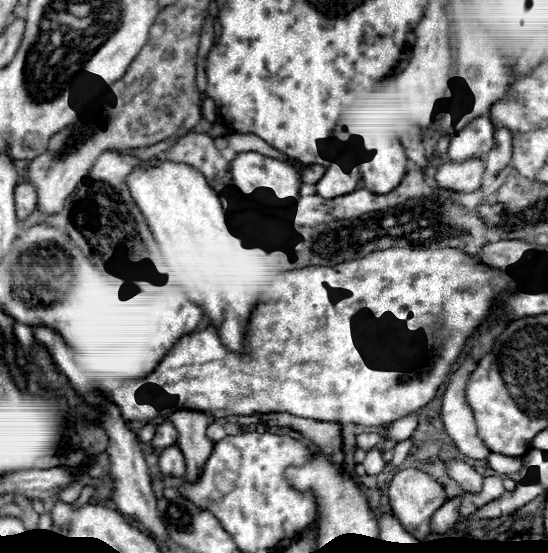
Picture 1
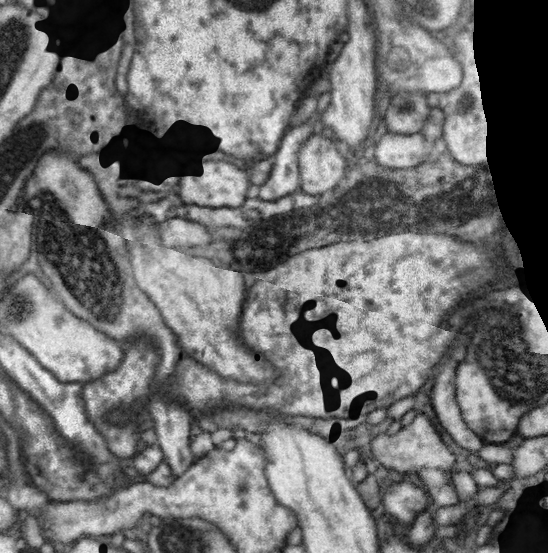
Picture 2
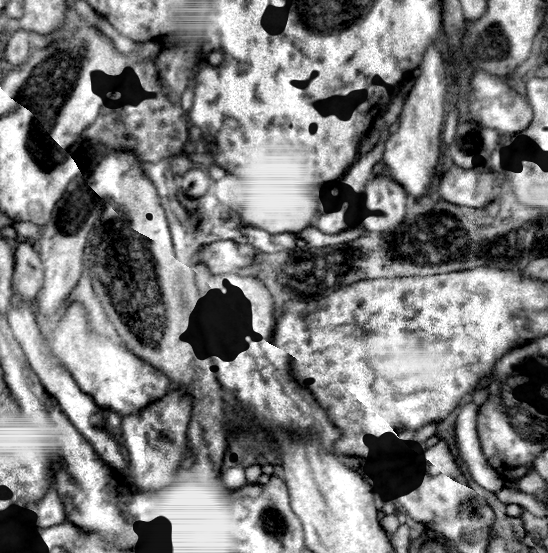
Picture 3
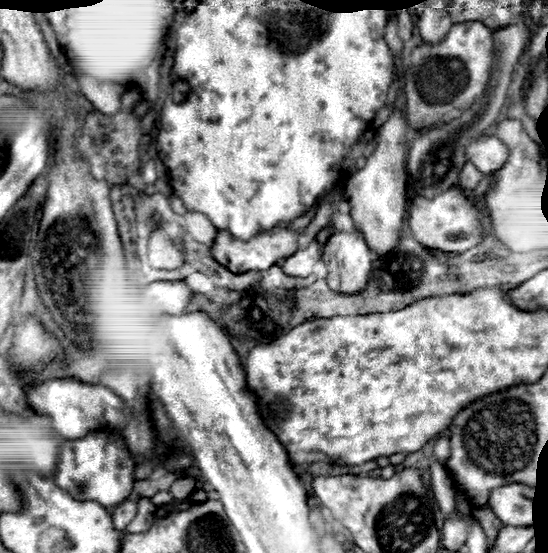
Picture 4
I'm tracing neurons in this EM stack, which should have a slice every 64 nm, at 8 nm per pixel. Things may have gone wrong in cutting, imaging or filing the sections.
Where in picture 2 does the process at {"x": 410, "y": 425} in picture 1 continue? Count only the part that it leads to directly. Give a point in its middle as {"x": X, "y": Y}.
{"x": 395, "y": 413}

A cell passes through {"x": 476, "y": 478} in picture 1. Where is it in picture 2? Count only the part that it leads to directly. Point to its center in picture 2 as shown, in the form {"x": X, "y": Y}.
{"x": 464, "y": 483}

